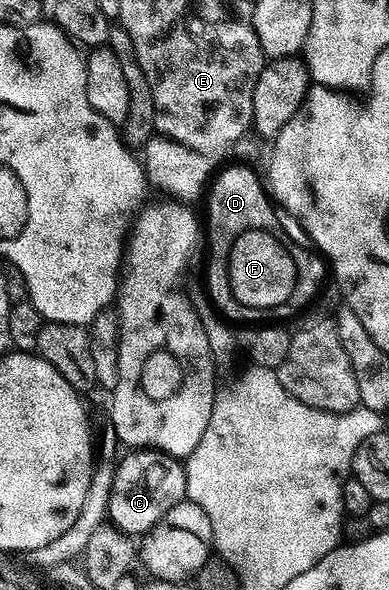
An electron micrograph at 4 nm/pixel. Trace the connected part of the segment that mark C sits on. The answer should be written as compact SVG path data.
M144 448L129 451L125 458L116 462L116 473L114 475L113 490L110 491L108 520L114 526L123 530L128 535L137 533L148 534L158 528L164 522L167 511L175 507L185 497L185 467L178 458L172 457L170 453L163 453L159 449Z

